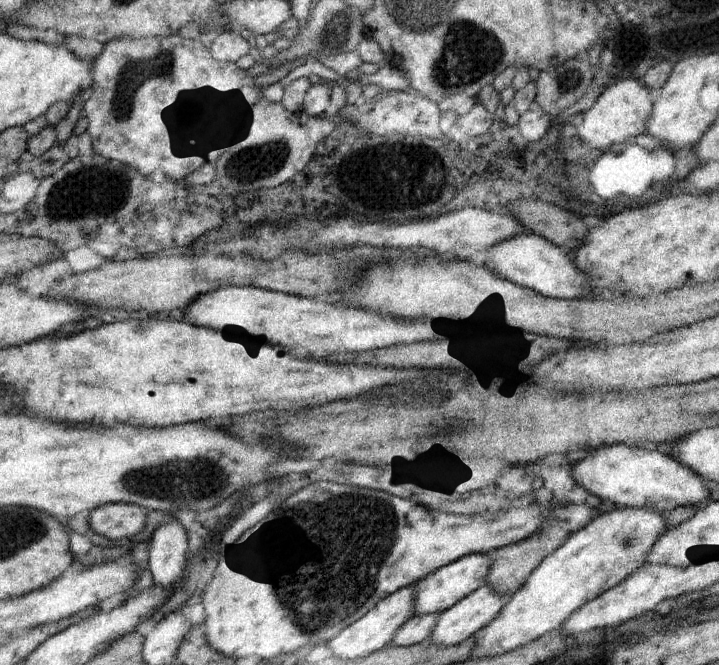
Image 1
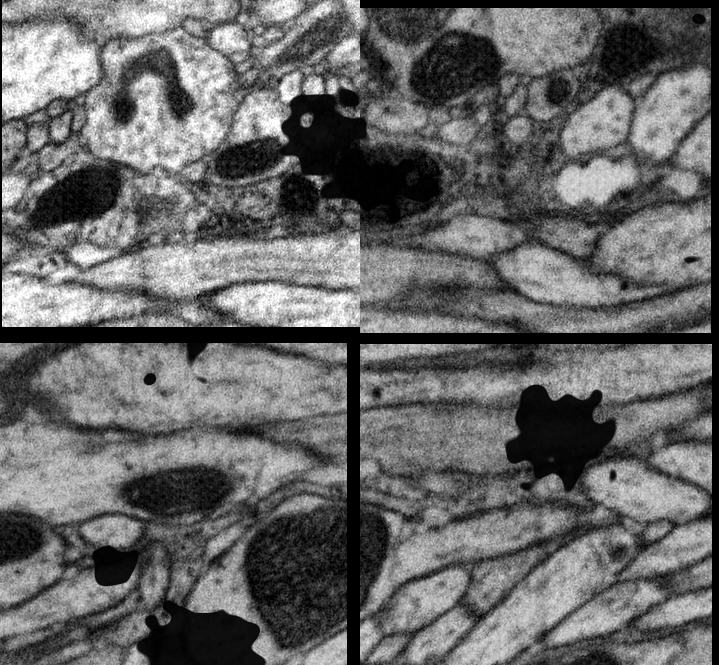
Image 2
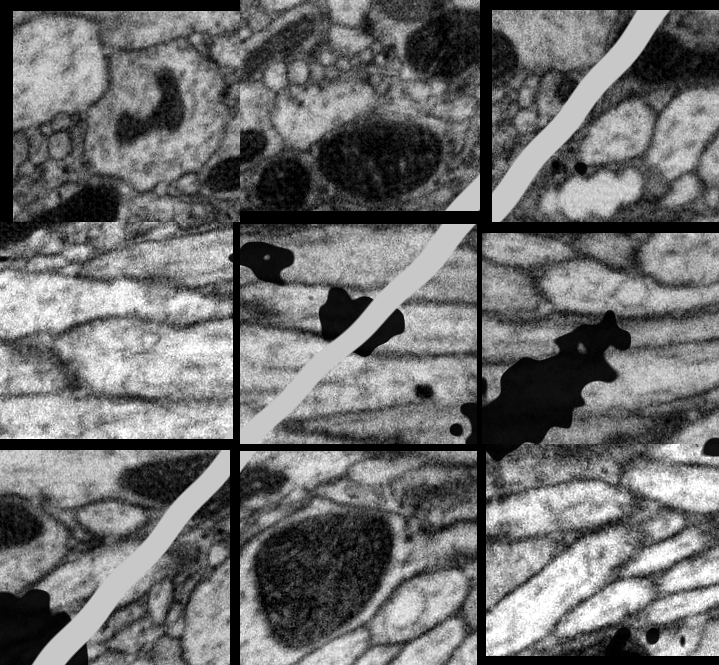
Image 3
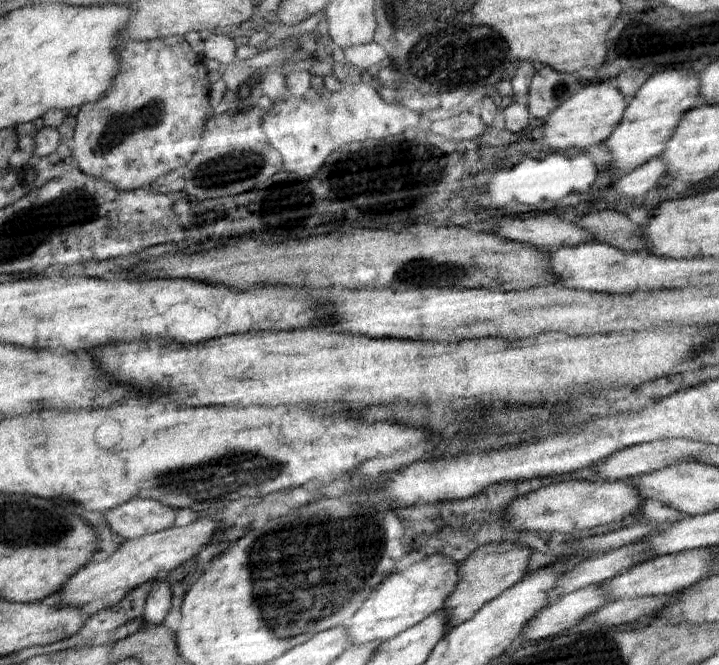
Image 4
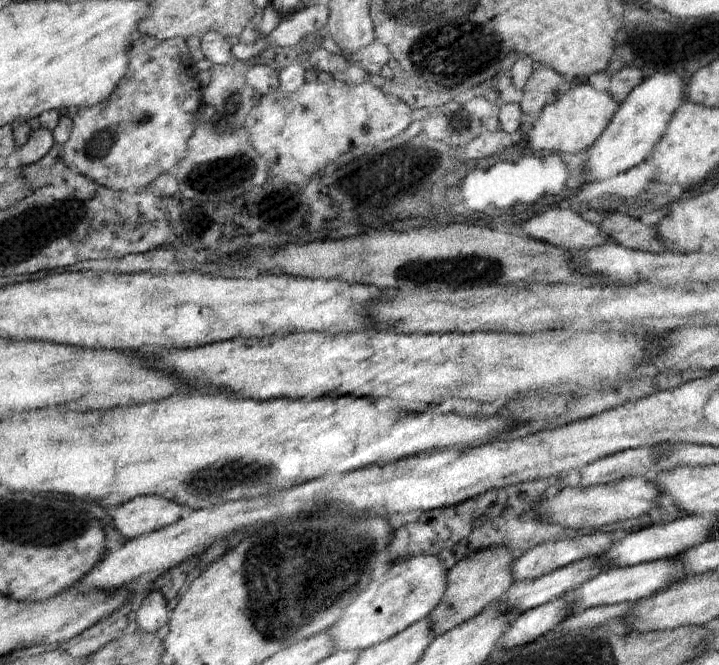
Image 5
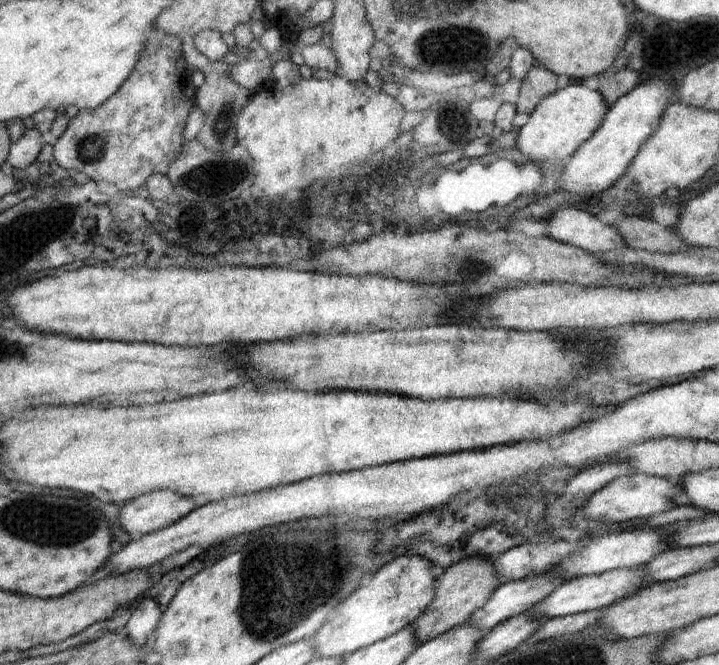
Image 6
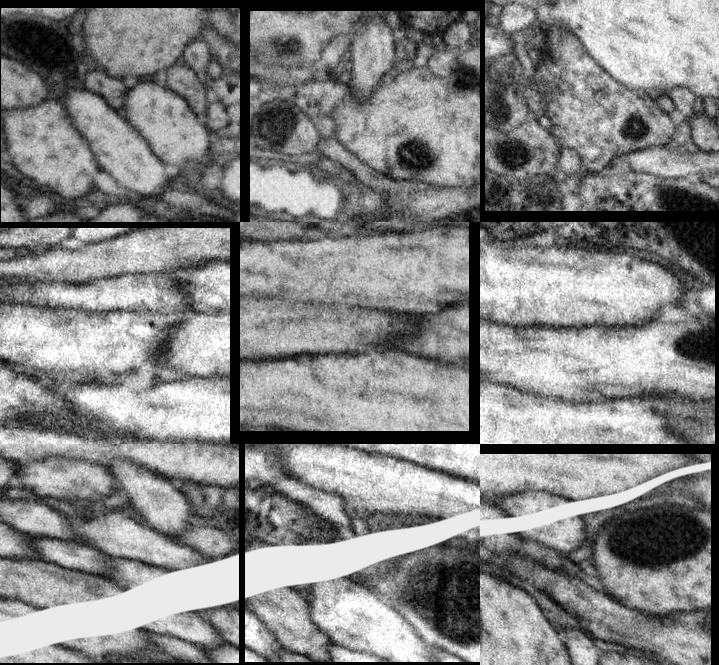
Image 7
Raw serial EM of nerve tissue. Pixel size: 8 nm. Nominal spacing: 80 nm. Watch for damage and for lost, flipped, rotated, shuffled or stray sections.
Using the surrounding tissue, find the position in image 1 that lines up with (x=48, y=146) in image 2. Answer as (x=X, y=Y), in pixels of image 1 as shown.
(x=46, y=152)

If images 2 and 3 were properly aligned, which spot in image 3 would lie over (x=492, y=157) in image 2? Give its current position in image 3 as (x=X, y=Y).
(x=504, y=153)

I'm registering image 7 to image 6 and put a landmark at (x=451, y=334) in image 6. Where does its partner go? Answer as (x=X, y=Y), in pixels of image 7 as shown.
(x=250, y=303)

